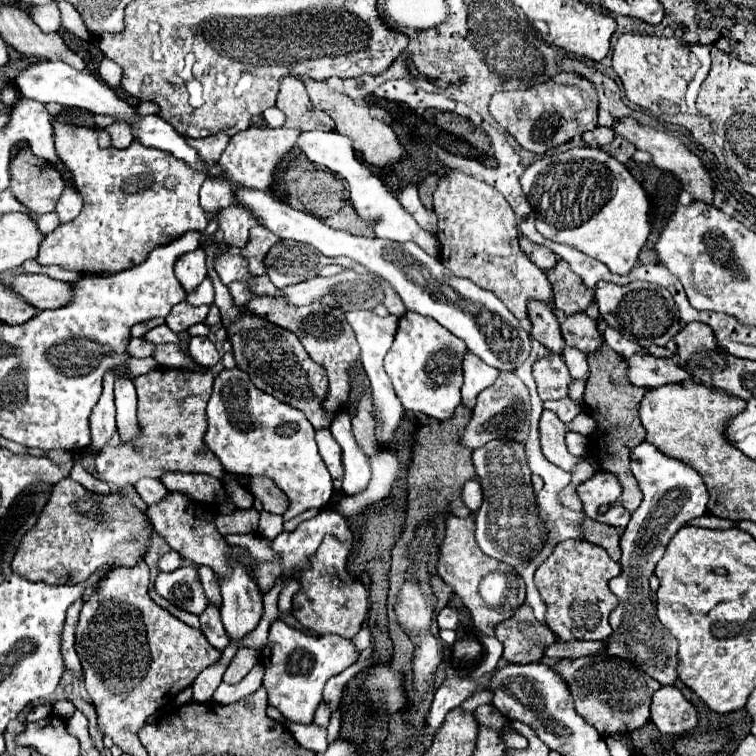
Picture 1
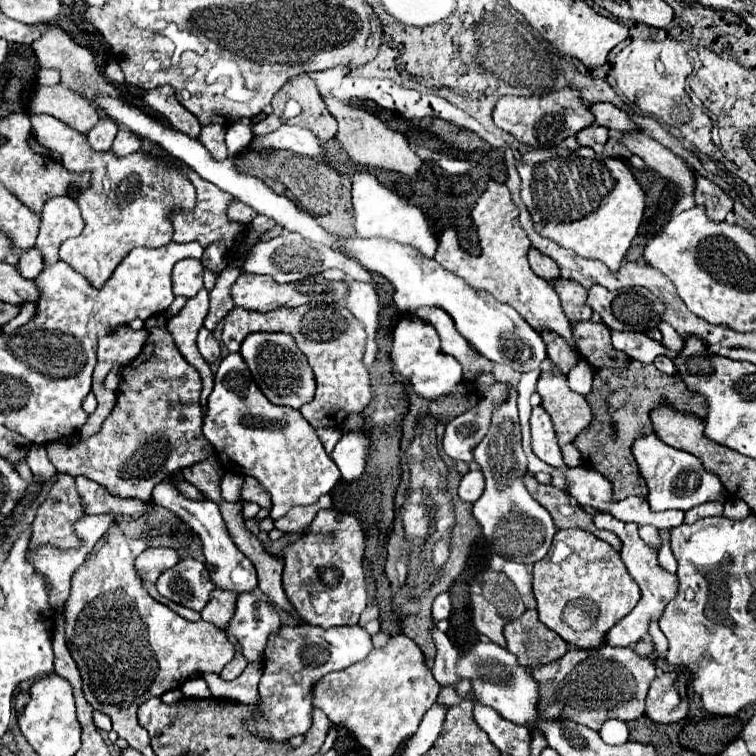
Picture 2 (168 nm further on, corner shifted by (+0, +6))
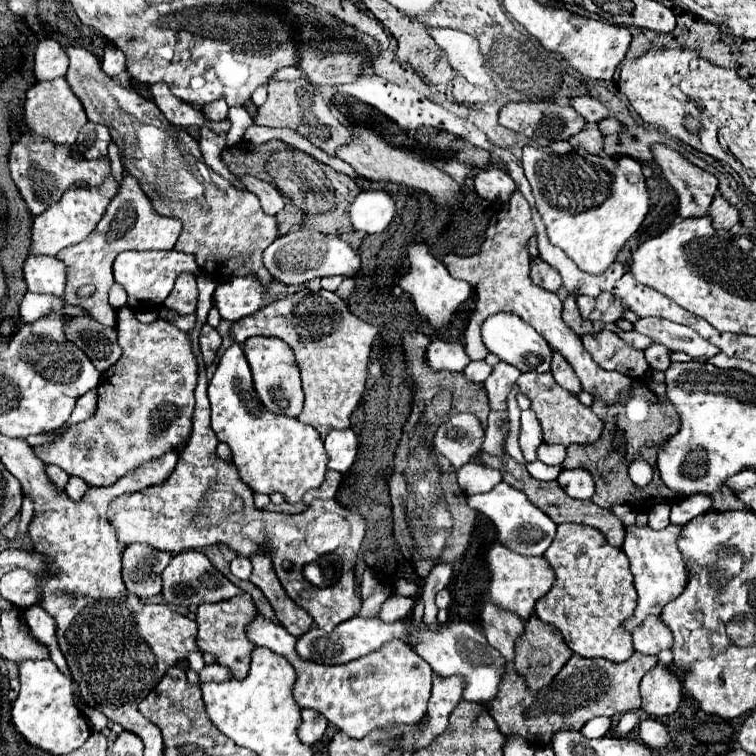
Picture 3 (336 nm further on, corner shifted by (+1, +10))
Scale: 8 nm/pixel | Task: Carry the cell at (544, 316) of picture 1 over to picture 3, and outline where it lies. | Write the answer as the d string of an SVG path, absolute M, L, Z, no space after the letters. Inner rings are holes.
M553 351L553 361L551 361L551 373L555 377L555 381L567 389L569 393L577 395L581 391L581 383L577 381L577 375L573 373L573 369L569 369L569 363L565 361L565 357L561 357L559 353Z

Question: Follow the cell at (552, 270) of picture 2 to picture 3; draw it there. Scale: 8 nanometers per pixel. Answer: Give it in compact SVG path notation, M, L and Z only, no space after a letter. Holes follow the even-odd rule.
M541 257L531 259L531 279L535 285L539 285L547 291L553 291L553 293L561 287L561 275L551 265L545 265L545 261L541 261Z

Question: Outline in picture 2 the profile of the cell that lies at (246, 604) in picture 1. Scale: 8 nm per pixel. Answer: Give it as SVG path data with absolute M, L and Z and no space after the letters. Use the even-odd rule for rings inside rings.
M162 481L162 483L158 483L154 487L152 501L154 501L154 505L160 505L160 507L170 509L182 523L186 523L202 539L202 543L204 543L204 555L206 555L206 565L208 565L210 577L212 577L212 581L220 589L230 589L230 591L236 591L236 593L246 593L246 591L256 589L256 585L258 585L258 581L256 581L256 569L246 559L246 555L236 549L230 533L226 531L226 525L224 525L224 519L220 515L218 503L214 503L210 499L202 499L202 501L186 499L168 481Z

